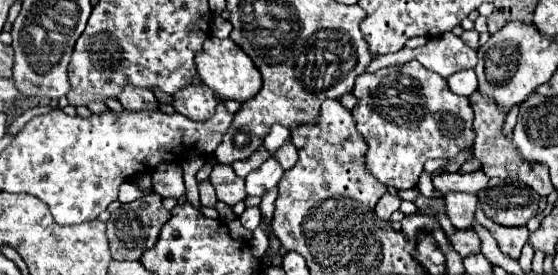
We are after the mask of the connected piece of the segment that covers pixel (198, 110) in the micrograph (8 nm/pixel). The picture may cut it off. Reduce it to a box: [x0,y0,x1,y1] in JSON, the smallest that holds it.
[174,85,216,121]

